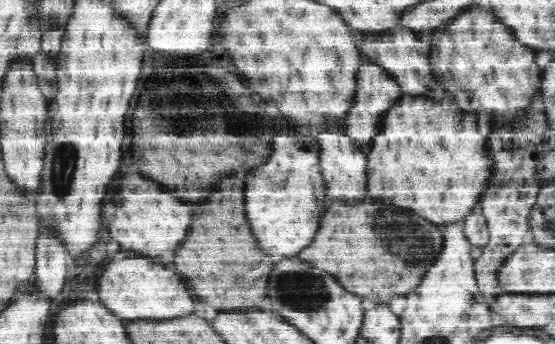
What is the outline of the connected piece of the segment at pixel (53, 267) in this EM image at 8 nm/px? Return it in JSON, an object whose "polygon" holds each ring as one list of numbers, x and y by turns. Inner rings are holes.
{"polygon":[[43,236,39,238,37,246,37,278,35,288,39,296,47,300,55,300,61,296,65,282,67,282,67,268,70,265,63,245,54,238]]}

